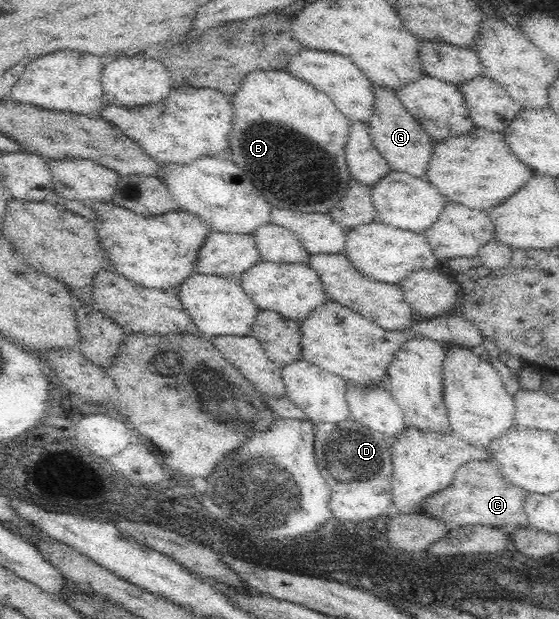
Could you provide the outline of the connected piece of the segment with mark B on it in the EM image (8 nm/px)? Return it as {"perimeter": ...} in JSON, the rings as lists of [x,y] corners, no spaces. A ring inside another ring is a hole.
{"perimeter":[[[255,71],[247,75],[233,101],[235,119],[231,139],[233,161],[249,173],[253,185],[273,207],[299,213],[329,214],[343,199],[352,181],[345,159],[345,145],[352,121],[321,91],[287,71]]]}

